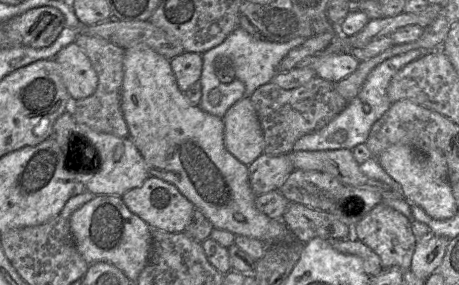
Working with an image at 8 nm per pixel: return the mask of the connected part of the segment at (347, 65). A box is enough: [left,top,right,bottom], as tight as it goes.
[312,53,359,83]

